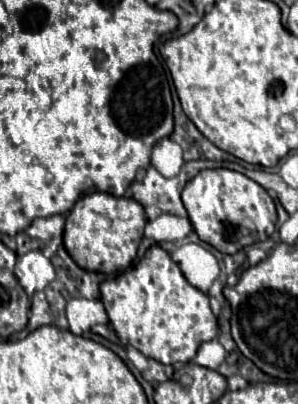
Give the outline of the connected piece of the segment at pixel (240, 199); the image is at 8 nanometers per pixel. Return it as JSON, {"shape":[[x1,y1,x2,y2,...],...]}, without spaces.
{"shape":[[204,169,204,171,200,171,192,181,186,183,186,187,182,191,182,201,184,201,184,207,188,211,188,217,194,225,194,231,198,233,198,237,222,253,236,253,244,247,266,241,272,237,272,233,276,229,278,215,276,215,276,205,274,205,272,197,256,181,252,181,246,175,232,171,232,169]]}

